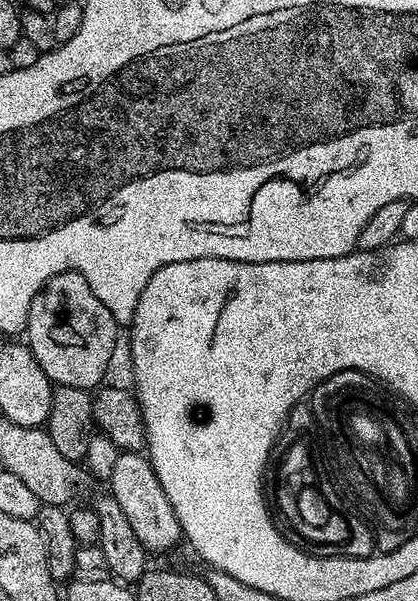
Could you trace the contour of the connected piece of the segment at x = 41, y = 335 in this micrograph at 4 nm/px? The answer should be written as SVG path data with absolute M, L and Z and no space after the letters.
M69 271L54 275L36 292L36 298L32 300L28 312L26 344L32 350L34 359L38 359L42 371L46 371L53 383L92 391L103 382L100 380L116 353L116 332L118 326L114 315L110 315L110 311L106 311L106 306L102 304L102 299L98 299L98 295L90 291L90 283L86 283L81 273Z

